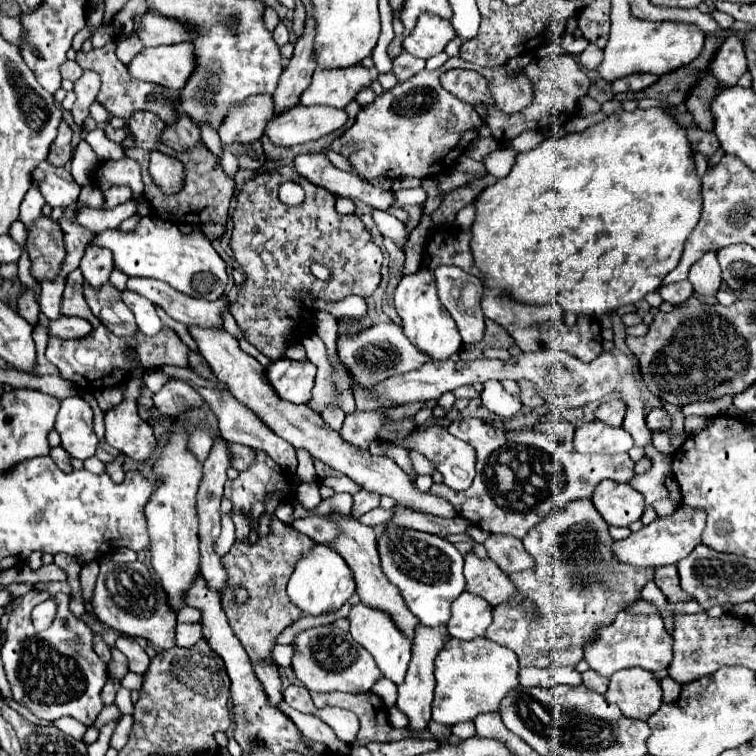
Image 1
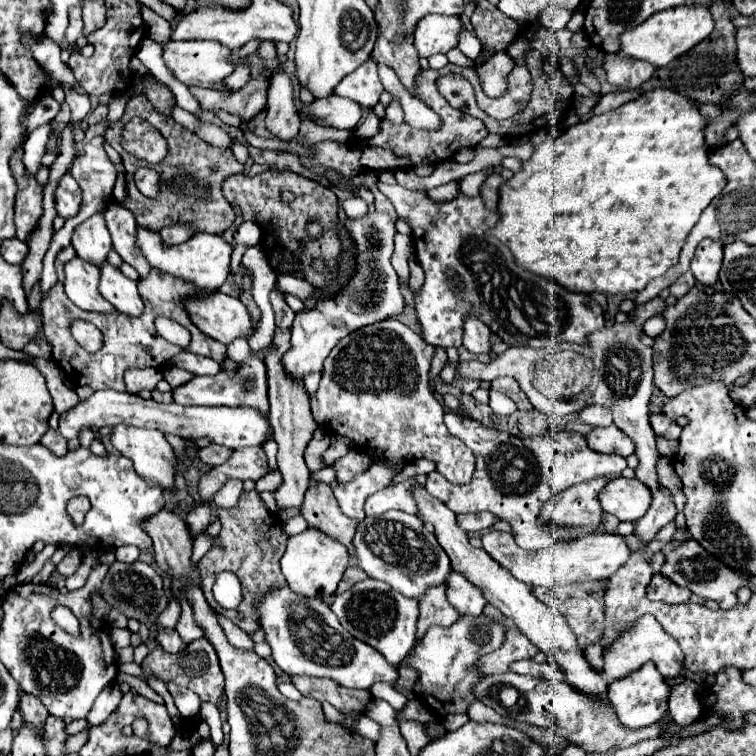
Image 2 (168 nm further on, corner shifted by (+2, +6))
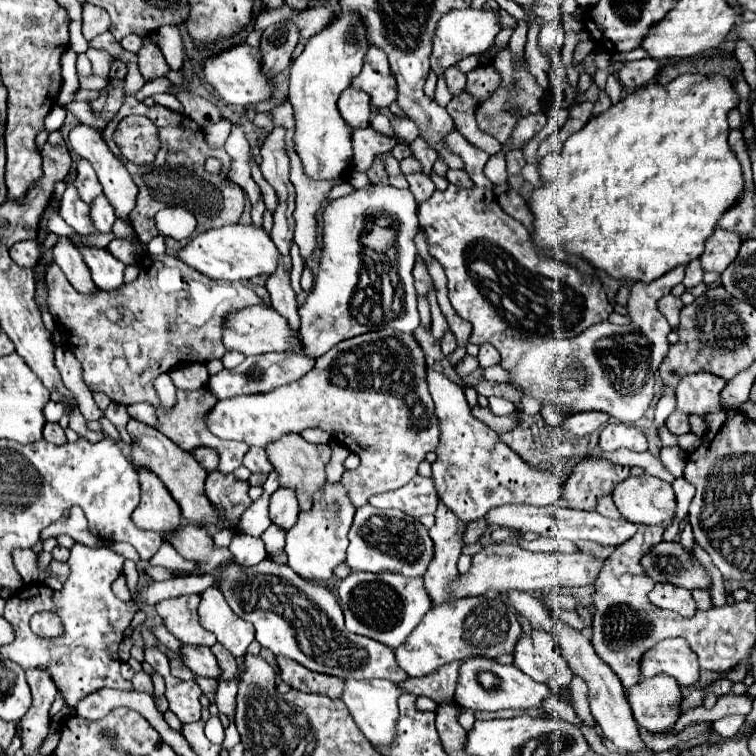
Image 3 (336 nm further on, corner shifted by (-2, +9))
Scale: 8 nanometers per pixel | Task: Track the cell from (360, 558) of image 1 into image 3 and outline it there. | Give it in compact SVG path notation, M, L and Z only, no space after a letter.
M295 433L285 435L283 439L267 445L265 449L267 449L267 455L269 455L273 467L281 475L279 483L297 491L297 499L299 499L301 511L311 509L311 495L315 495L319 489L323 489L323 485L327 481L327 477L325 477L325 465L329 463L329 459L333 455L333 449L329 445L307 443L301 435L295 435Z

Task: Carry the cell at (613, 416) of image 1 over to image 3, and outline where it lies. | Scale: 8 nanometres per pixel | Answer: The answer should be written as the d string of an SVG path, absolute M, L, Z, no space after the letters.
M581 411L581 413L575 413L575 415L567 417L563 421L563 427L567 431L571 431L573 435L583 437L583 435L589 435L589 433L605 427L609 423L609 419L611 417L603 411Z

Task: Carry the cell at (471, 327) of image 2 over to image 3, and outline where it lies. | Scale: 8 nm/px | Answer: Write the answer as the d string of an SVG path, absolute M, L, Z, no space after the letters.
M481 343L477 359L479 359L479 365L481 365L481 367L491 367L491 365L499 363L501 357L499 357L499 351L497 351L491 343Z

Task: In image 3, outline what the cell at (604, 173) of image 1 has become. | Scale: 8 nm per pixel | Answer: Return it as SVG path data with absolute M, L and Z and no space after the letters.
M679 75L677 79L673 79L667 85L651 83L647 87L641 87L641 89L629 93L619 103L611 105L607 111L591 117L583 129L579 129L577 133L573 133L565 141L561 153L551 153L551 155L547 155L539 161L537 169L539 169L543 185L535 187L531 191L531 199L529 199L529 211L533 213L531 241L533 241L535 249L539 253L547 255L551 249L559 247L569 255L585 259L595 269L605 271L613 279L631 279L631 281L641 281L641 283L651 283L657 277L661 277L663 273L667 273L669 269L673 269L677 265L687 265L689 261L699 259L699 255L703 253L705 239L713 233L713 227L719 221L721 213L725 209L729 209L743 191L741 165L739 165L737 157L731 153L731 149L727 145L727 133L729 133L727 113L733 107L737 107L737 103L739 103L739 97L737 97L731 81L727 81L727 77Z

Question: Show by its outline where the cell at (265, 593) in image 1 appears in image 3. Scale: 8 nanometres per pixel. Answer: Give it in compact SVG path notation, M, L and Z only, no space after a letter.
M213 471L207 475L205 495L213 505L219 505L223 513L223 529L235 529L241 521L241 515L251 507L249 483L237 481L233 475L223 475Z

